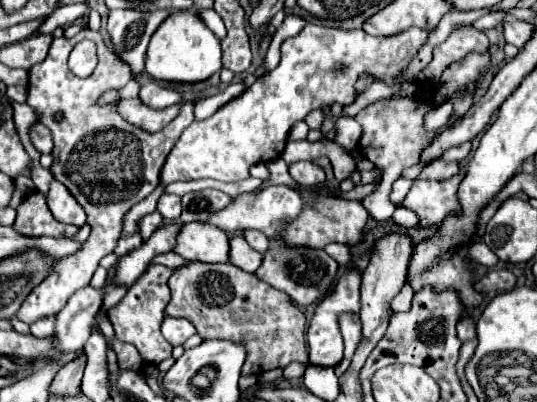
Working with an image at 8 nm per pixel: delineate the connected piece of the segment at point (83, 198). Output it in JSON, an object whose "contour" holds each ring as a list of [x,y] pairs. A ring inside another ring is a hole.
{"contour":[[[82,29],[72,39],[54,39],[46,59],[28,71],[28,79],[30,81],[26,103],[34,109],[38,121],[46,125],[54,137],[54,163],[50,167],[50,173],[82,205],[88,215],[88,223],[92,225],[92,233],[82,251],[62,257],[54,265],[50,275],[38,287],[34,287],[34,291],[18,309],[16,317],[32,325],[38,319],[56,315],[60,307],[64,307],[72,291],[78,291],[80,287],[90,283],[90,277],[96,271],[100,259],[114,251],[120,237],[124,213],[128,211],[128,207],[140,203],[156,189],[164,159],[176,145],[176,139],[180,139],[182,131],[194,121],[194,105],[182,101],[178,117],[168,127],[156,133],[148,133],[122,119],[116,111],[116,101],[108,105],[98,105],[98,99],[106,91],[122,89],[130,81],[130,69],[126,67],[126,63],[120,61],[120,57],[116,57],[116,53],[106,47],[102,35],[92,29]],[[82,39],[92,39],[98,45],[98,65],[94,73],[86,79],[78,79],[68,69],[68,55],[72,47]],[[56,111],[64,115],[62,121],[54,119]]]}

